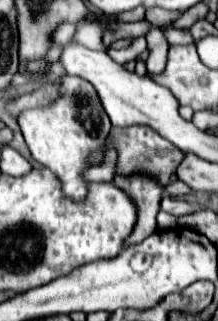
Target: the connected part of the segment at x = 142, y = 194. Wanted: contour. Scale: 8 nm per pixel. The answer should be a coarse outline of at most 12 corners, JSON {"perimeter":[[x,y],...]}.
{"perimeter":[[116,174],[112,180],[138,206],[128,244],[158,230],[156,214],[164,186],[144,174]]}

